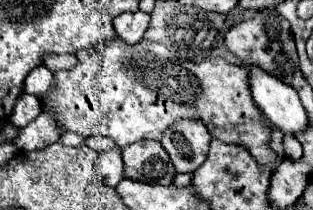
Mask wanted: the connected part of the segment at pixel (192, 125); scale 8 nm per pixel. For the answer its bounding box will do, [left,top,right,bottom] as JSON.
[162,120,210,174]

